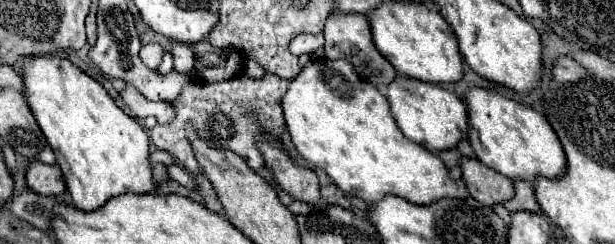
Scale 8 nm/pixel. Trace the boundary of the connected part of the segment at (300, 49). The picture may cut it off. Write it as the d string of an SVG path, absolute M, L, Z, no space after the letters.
M301 35L291 41L291 53L295 55L315 53L319 47L323 47L323 35Z

